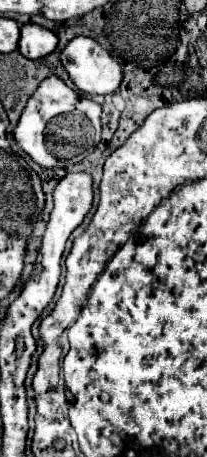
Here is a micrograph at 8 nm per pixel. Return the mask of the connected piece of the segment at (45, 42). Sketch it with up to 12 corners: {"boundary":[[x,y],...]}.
{"boundary":[[26,24],[18,50],[30,60],[52,54],[58,46],[54,32]]}

